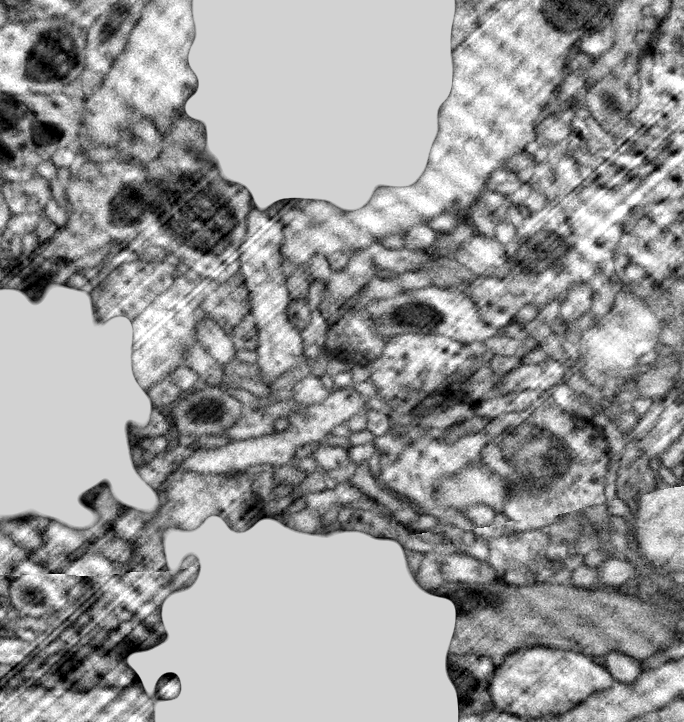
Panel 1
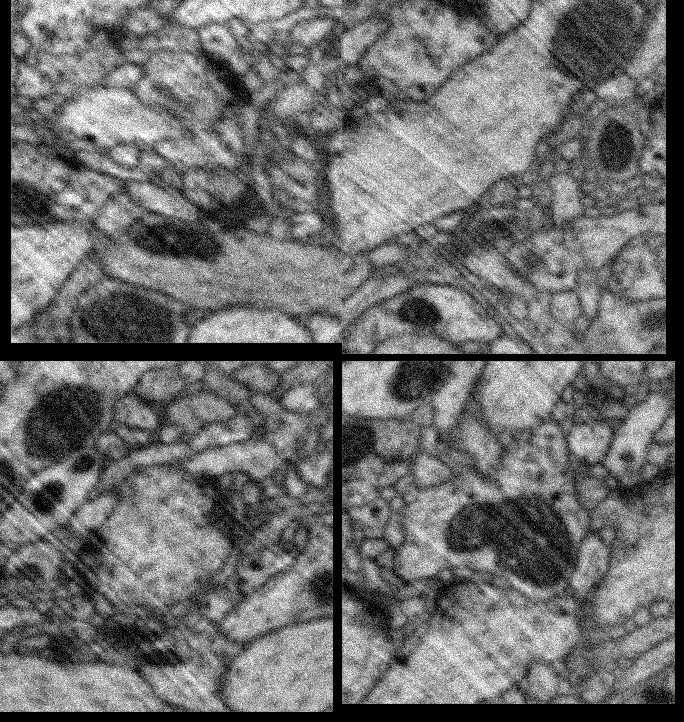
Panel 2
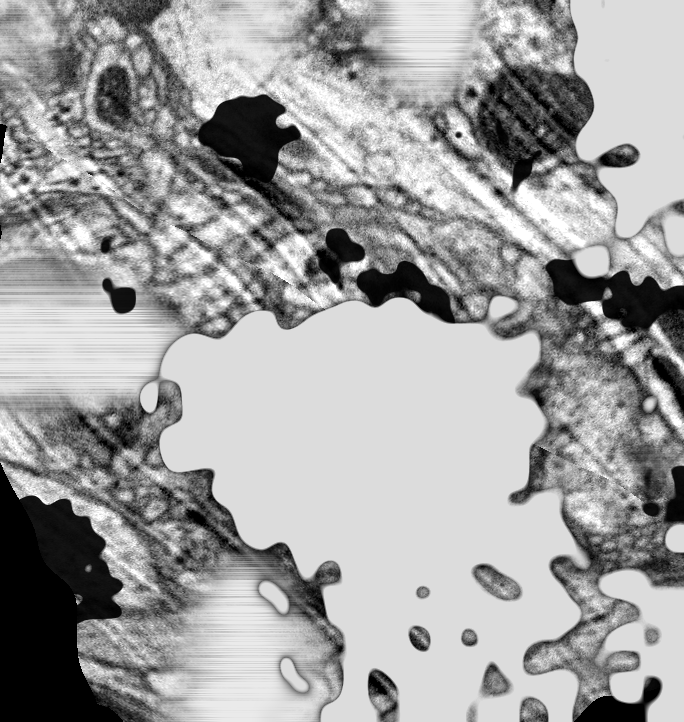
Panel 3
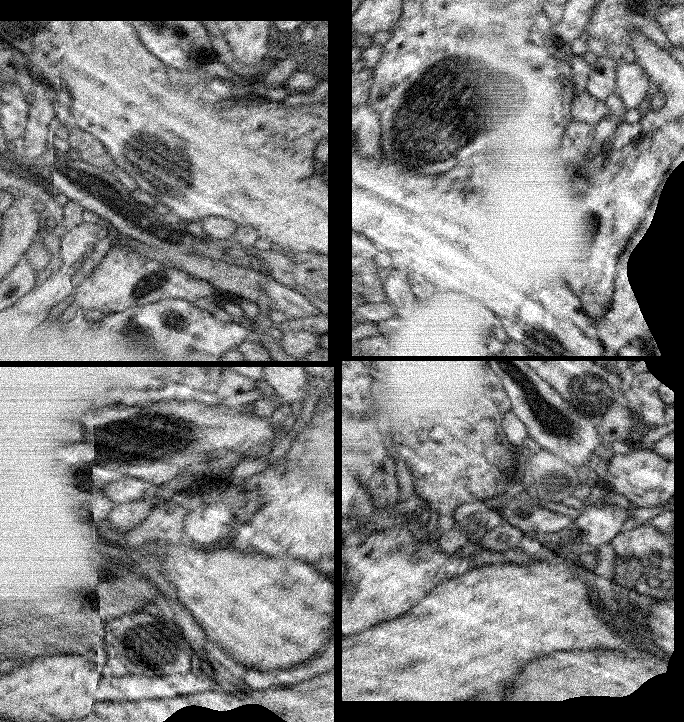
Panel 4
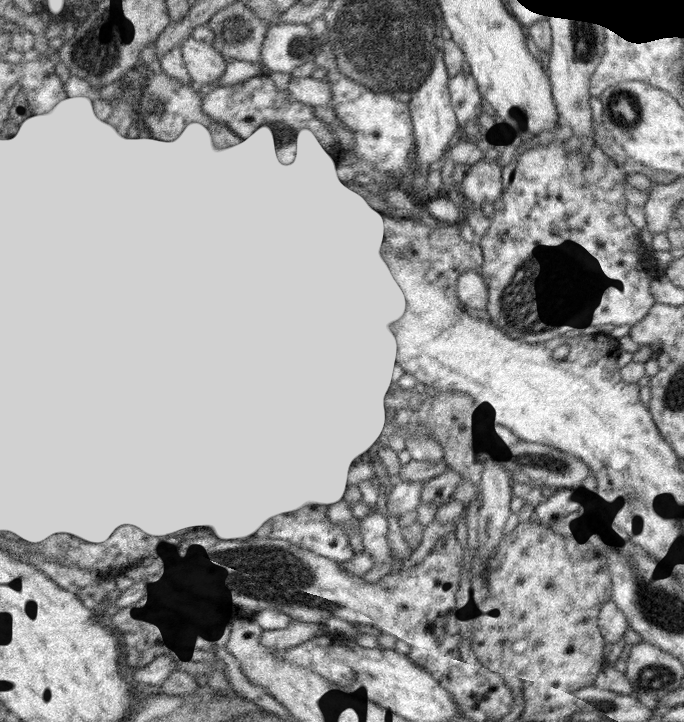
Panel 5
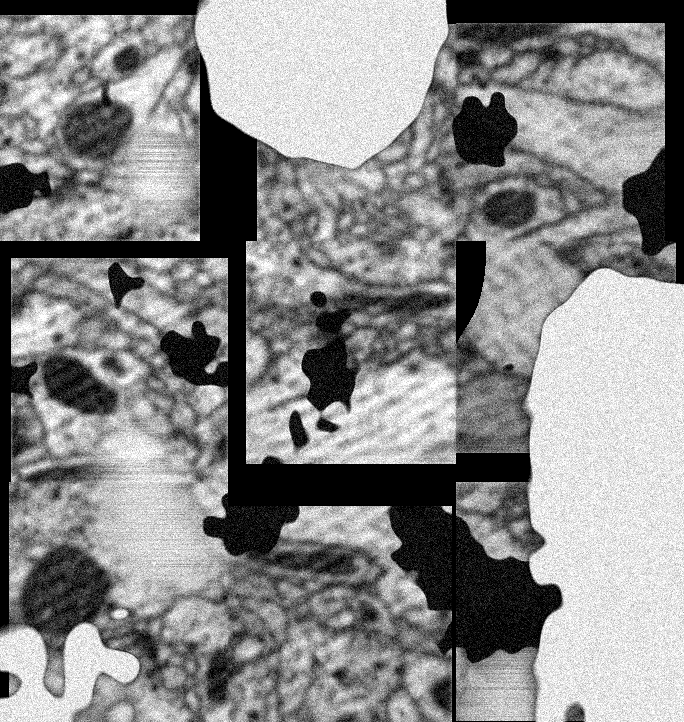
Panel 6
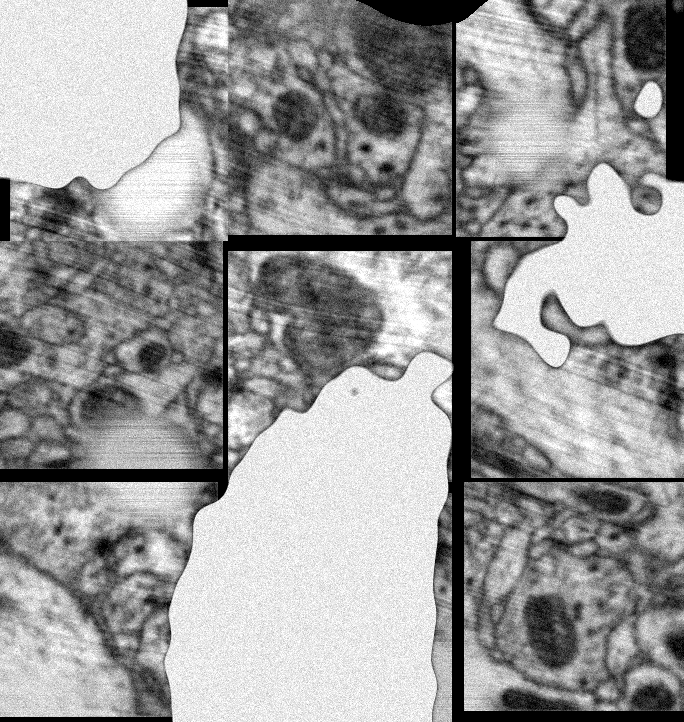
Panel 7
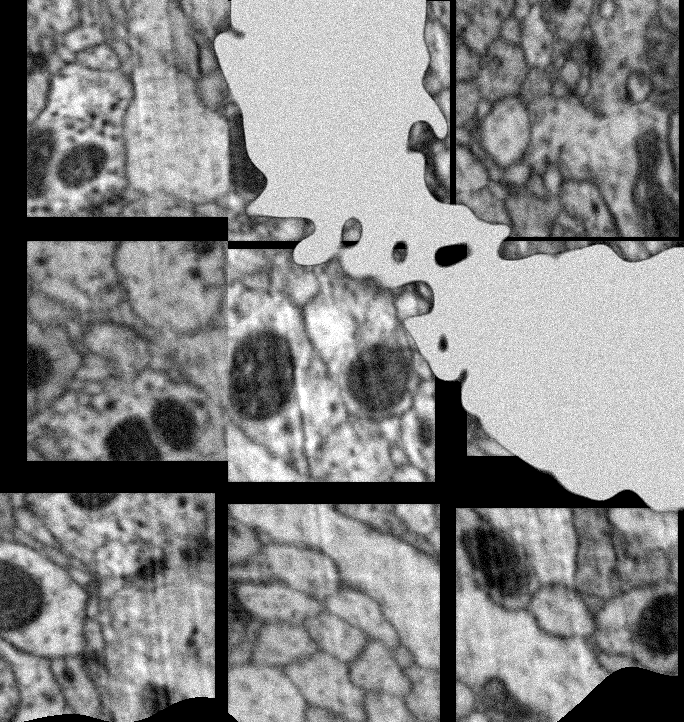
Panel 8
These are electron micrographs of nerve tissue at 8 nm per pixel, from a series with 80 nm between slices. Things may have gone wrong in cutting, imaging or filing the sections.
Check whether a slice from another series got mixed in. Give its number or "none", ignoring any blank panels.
8

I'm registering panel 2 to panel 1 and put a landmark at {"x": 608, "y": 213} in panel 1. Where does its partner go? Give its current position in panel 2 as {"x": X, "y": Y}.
{"x": 602, "y": 236}

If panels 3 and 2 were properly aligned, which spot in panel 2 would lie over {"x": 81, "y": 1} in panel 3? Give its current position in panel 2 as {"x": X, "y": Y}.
{"x": 649, "y": 56}

